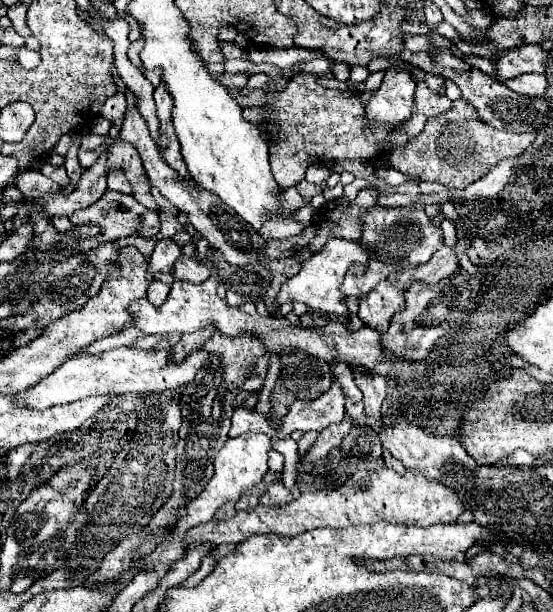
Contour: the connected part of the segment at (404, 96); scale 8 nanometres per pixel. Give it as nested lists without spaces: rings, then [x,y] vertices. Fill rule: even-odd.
[[[392,65],[386,69],[384,81],[366,105],[366,115],[382,123],[400,123],[412,115],[416,81],[412,71]]]

